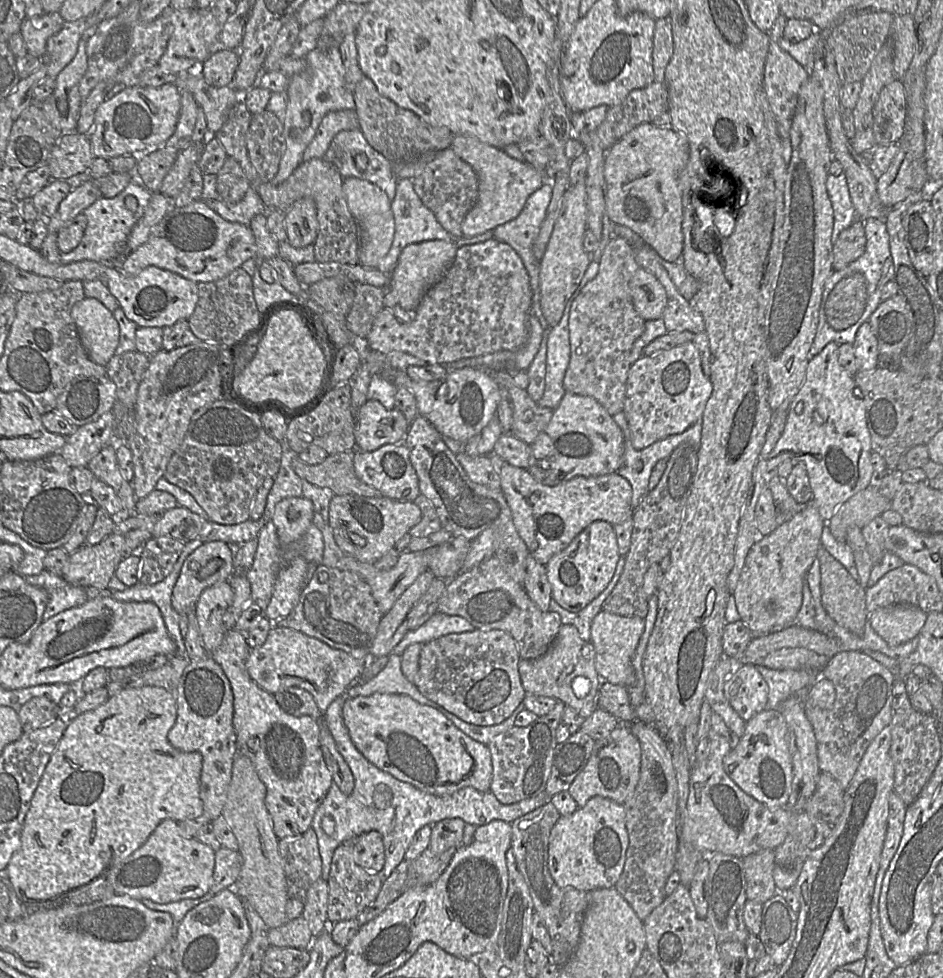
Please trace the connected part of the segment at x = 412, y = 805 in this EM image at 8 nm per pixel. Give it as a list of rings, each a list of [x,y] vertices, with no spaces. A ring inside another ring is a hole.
[[[341,695],[335,699],[320,718],[327,725],[336,742],[338,751],[348,764],[354,777],[354,788],[348,795],[344,794],[336,784],[332,783],[313,818],[311,829],[316,832],[318,838],[319,853],[322,860],[321,877],[323,879],[327,880],[328,878],[331,862],[337,847],[346,840],[359,837],[369,831],[378,831],[383,838],[385,864],[378,874],[384,881],[405,859],[405,853],[415,834],[423,826],[433,825],[448,818],[460,818],[466,824],[475,826],[484,826],[493,820],[503,820],[512,823],[518,817],[550,802],[552,796],[543,791],[535,797],[527,798],[517,803],[503,804],[490,791],[479,791],[473,787],[462,788],[450,795],[438,796],[424,792],[409,783],[396,779],[391,774],[380,770],[369,762],[353,744],[342,715],[343,705],[347,698],[350,697]],[[379,783],[387,785],[392,791],[391,804],[383,810],[379,810],[373,805],[374,789]],[[324,817],[330,817],[335,823],[334,832],[331,835],[326,834],[321,828],[321,821]]]

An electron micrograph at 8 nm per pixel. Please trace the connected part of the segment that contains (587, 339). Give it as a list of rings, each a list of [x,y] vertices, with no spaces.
[[[613,236],[603,250],[597,275],[583,287],[570,308],[571,351],[564,389],[593,397],[611,416],[624,409],[630,350],[645,329],[645,320],[636,312],[629,289],[630,279],[639,267],[627,241]]]

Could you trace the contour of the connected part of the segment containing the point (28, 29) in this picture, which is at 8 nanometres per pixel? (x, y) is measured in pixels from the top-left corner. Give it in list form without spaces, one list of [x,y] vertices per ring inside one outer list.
[[[45,13],[41,16],[25,18],[21,25],[20,34],[28,53],[37,58],[44,58],[48,39],[58,33],[64,23],[65,20],[59,13]]]

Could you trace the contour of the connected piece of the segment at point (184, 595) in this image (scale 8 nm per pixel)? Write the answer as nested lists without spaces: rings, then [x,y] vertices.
[[[222,541],[207,542],[194,550],[186,559],[172,592],[172,607],[181,616],[195,610],[200,595],[207,588],[227,581],[234,574],[232,552]]]

